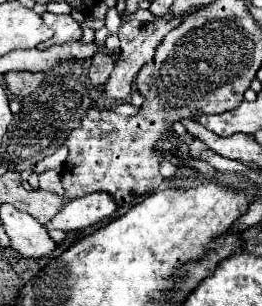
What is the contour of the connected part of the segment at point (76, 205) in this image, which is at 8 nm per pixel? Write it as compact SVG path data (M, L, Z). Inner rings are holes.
M90 193L62 207L62 211L46 223L46 229L82 231L108 219L116 211L116 203L108 193Z

